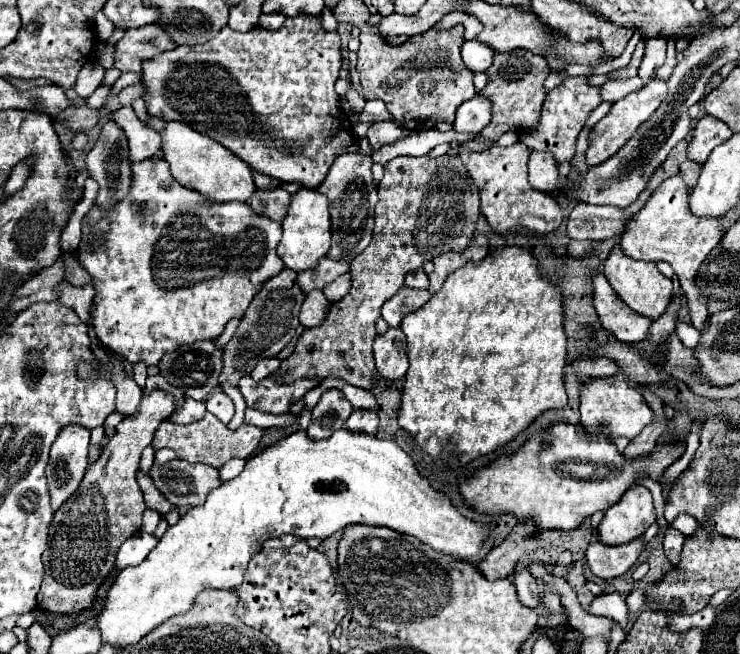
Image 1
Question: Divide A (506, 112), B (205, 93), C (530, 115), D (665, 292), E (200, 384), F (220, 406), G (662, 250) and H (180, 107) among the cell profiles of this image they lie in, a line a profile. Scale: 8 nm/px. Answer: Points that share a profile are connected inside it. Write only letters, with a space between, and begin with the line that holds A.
A C
B H
D
E
F
G

